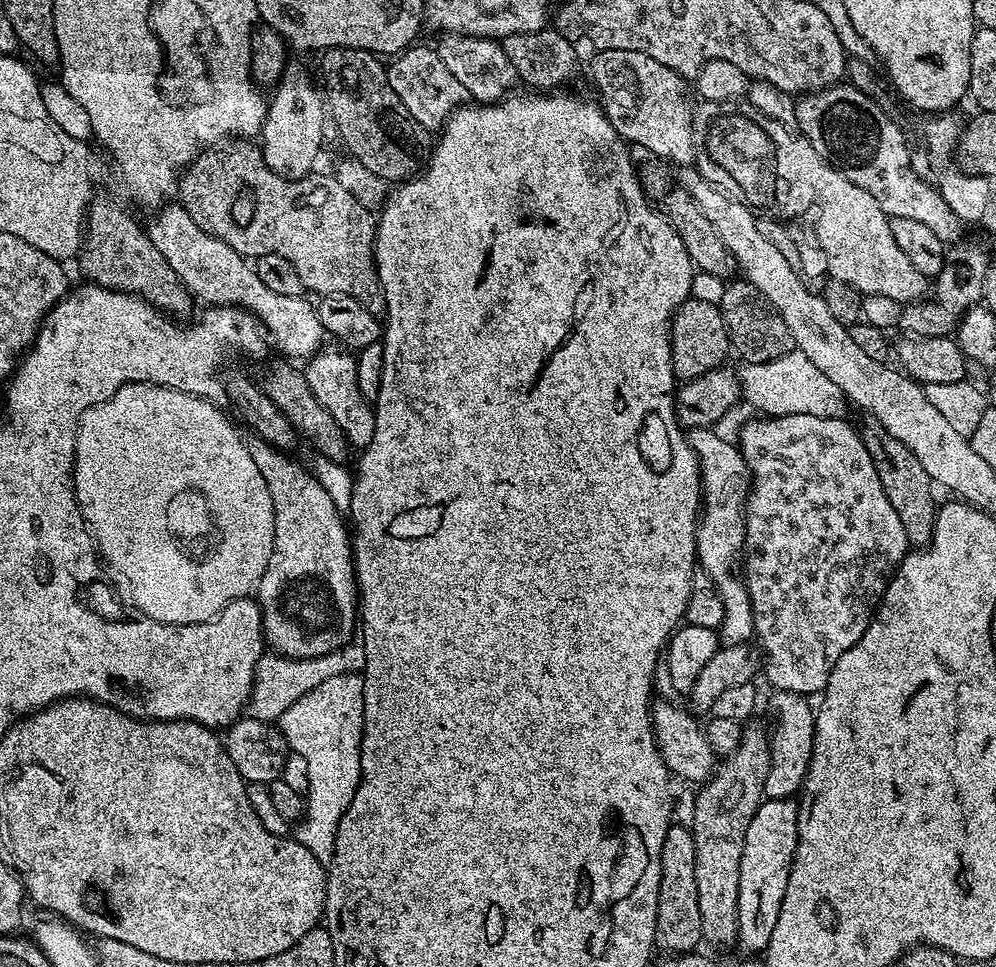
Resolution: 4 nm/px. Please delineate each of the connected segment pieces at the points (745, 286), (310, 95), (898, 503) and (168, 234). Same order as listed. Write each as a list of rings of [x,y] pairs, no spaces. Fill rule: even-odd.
[[[743,278],[729,283],[719,304],[728,327],[731,347],[741,356],[741,361],[749,364],[765,364],[771,360],[782,358],[793,351],[792,332],[780,313],[755,286]]]
[[[292,64],[285,70],[282,84],[278,92],[267,101],[267,116],[264,120],[262,150],[265,163],[273,172],[285,178],[307,176],[313,171],[316,159],[320,156],[320,147],[324,144],[324,108],[326,112],[326,96],[323,91],[316,89],[312,76],[300,64]]]
[[[875,427],[863,429],[862,435],[872,454],[872,460],[876,463],[876,468],[880,472],[880,481],[890,498],[890,506],[898,510],[898,518],[902,518],[902,526],[908,535],[908,543],[912,546],[928,546],[932,543],[932,531],[936,525],[936,514],[938,503],[932,497],[934,481],[918,466],[911,466],[907,455],[899,456],[896,452],[888,449],[890,440],[883,431]]]
[[[172,203],[167,205],[169,208],[161,214],[156,224],[154,239],[158,250],[162,250],[181,283],[191,293],[209,300],[207,303],[212,306],[239,306],[251,310],[262,321],[263,327],[276,335],[277,344],[288,356],[311,358],[321,351],[323,344],[320,343],[326,339],[326,331],[313,301],[308,301],[304,296],[274,294],[274,290],[269,290],[262,278],[258,278],[255,267],[245,257],[233,250],[225,240],[219,240],[198,227],[179,203]]]

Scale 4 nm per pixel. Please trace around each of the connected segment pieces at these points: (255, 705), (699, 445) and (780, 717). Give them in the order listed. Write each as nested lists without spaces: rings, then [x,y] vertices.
[[[345,646],[335,652],[327,652],[324,656],[311,656],[308,660],[295,658],[261,660],[256,668],[256,681],[252,684],[252,694],[246,705],[247,715],[253,720],[279,721],[283,712],[290,710],[290,706],[294,706],[294,702],[298,702],[310,690],[322,686],[326,678],[359,673],[365,665],[364,650],[360,646],[352,647]]]
[[[693,427],[690,443],[700,460],[702,515],[696,525],[696,559],[699,567],[716,583],[726,605],[726,618],[718,636],[725,645],[742,644],[753,639],[756,627],[748,585],[732,573],[738,554],[744,550],[744,514],[752,491],[752,471],[739,447],[723,440],[711,427]]]
[[[776,690],[771,694],[773,695],[772,714],[777,724],[776,729],[770,732],[772,761],[764,779],[764,795],[769,800],[783,800],[795,797],[803,789],[804,780],[808,776],[808,767],[812,761],[812,743],[814,743],[814,734],[816,733],[816,714],[813,705],[808,705],[804,701],[807,699],[799,692],[781,692]]]

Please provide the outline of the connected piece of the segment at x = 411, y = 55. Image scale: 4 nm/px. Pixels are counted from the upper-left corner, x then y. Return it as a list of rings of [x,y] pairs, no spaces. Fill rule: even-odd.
[[[413,43],[395,57],[393,64],[387,65],[388,84],[402,98],[402,106],[418,118],[418,122],[425,126],[443,125],[448,117],[469,99],[469,92],[458,78],[446,68],[446,62],[437,54],[435,47]]]

